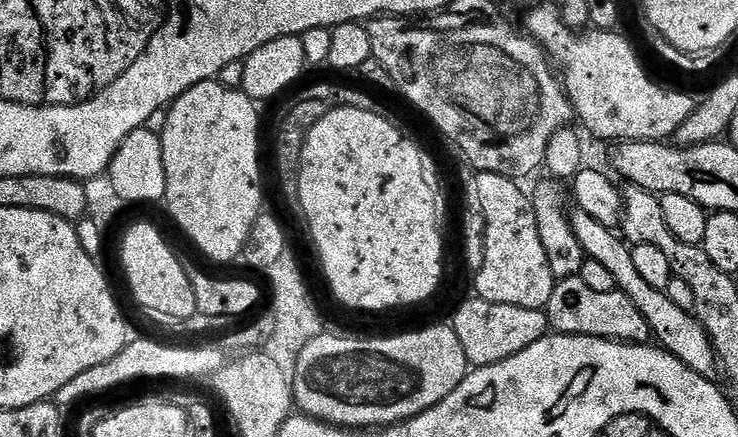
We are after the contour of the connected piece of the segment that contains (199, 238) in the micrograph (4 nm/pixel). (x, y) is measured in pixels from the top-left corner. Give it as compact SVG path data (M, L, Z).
M204 80L198 86L186 90L168 108L166 126L160 133L162 142L162 158L166 158L166 194L164 200L168 204L168 212L176 219L176 224L200 247L204 256L217 260L220 264L228 264L231 260L239 261L244 255L244 247L254 230L254 222L262 215L260 208L264 204L264 192L260 189L260 112L257 101L252 100L239 88L228 88L215 80Z

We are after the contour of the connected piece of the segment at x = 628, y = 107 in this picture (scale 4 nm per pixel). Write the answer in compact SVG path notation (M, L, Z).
M555 3L539 4L527 13L527 35L544 47L562 77L575 119L584 123L583 131L589 137L611 142L664 142L675 137L678 126L682 126L696 108L695 99L691 100L684 92L667 92L662 85L655 84L643 62L636 57L631 42L619 36L619 31L584 30L577 34L566 26Z

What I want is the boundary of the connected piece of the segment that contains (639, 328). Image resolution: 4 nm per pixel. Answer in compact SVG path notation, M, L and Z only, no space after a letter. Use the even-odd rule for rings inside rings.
M580 275L557 280L546 311L549 329L561 336L593 336L625 344L646 344L653 339L646 318L642 318L638 306L630 302L625 292L617 290L605 294L590 290L590 286L582 282Z

